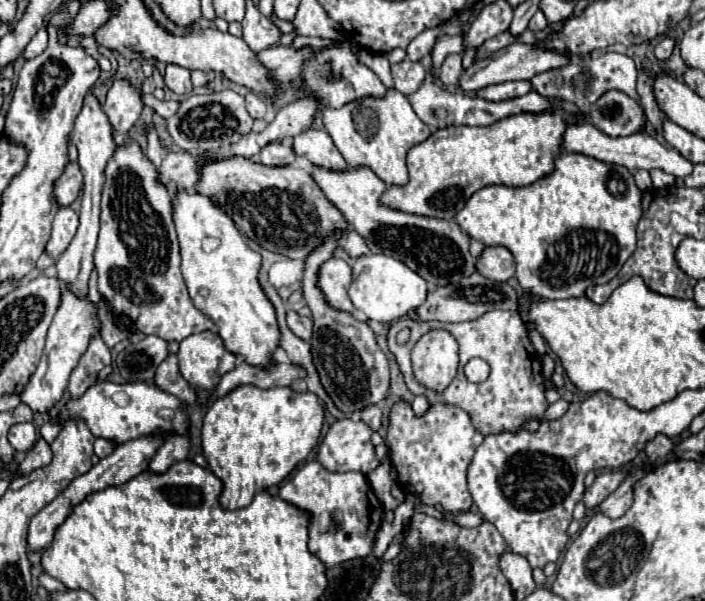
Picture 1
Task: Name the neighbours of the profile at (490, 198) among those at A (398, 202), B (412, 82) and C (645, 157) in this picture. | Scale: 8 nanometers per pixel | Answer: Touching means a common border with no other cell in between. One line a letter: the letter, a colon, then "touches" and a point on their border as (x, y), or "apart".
A: touches (508, 186)
B: apart
C: touches (598, 159)

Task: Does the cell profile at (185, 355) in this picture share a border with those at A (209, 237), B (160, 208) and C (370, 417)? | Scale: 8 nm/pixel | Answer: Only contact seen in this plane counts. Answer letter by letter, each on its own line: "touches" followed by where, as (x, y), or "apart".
A: touches (224, 345)
B: touches (196, 333)
C: apart

